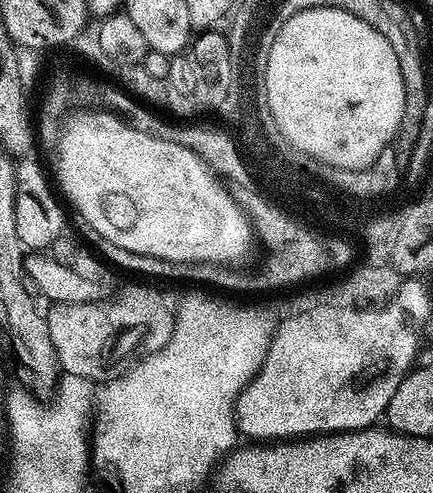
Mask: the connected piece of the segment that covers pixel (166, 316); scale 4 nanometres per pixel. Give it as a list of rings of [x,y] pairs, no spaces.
[[[127,285],[124,289],[119,289],[115,293],[115,297],[107,297],[104,301],[99,301],[100,299],[90,299],[81,302],[65,302],[60,301],[58,303],[52,304],[50,306],[51,310],[46,310],[45,316],[48,323],[49,338],[52,339],[52,347],[55,352],[54,360],[59,363],[60,370],[63,373],[68,373],[69,375],[81,375],[87,378],[93,383],[102,382],[104,379],[114,379],[127,372],[129,368],[129,360],[127,361],[127,345],[131,348],[132,358],[142,359],[147,357],[151,353],[156,353],[158,349],[163,349],[165,343],[169,343],[169,339],[173,335],[173,327],[175,326],[175,309],[172,306],[167,306],[167,301],[154,289],[151,285]]]

